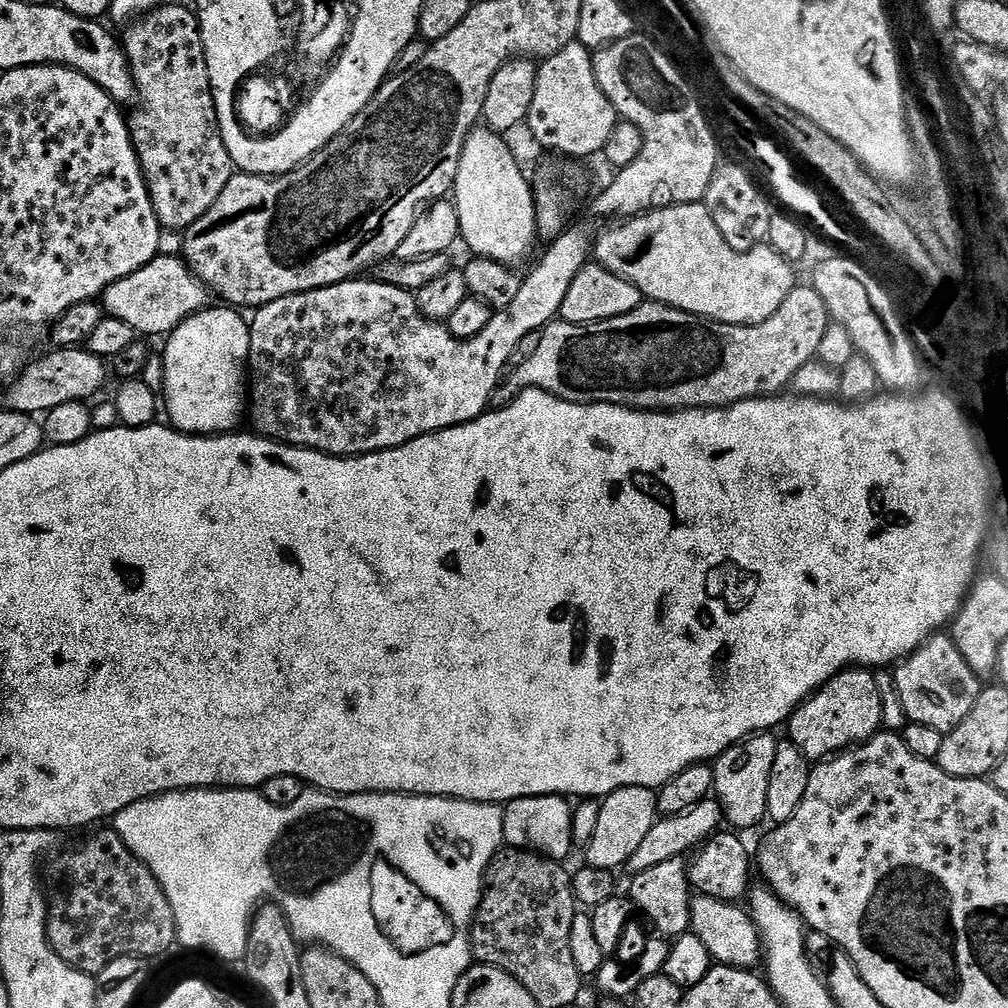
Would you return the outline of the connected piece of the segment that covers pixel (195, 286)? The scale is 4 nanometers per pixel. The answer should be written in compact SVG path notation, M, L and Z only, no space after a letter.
M179 255L155 256L142 270L134 270L126 278L114 282L105 290L102 303L105 313L126 322L137 334L163 337L173 332L186 318L204 311L210 293L203 282L188 269Z

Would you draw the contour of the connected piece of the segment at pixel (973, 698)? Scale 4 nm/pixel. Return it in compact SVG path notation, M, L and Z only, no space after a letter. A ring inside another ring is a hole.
M948 634L931 636L916 652L899 661L894 668L894 679L895 692L907 719L945 734L953 732L958 722L974 710L982 687L981 677L970 670L966 658L962 658L962 650L958 650Z

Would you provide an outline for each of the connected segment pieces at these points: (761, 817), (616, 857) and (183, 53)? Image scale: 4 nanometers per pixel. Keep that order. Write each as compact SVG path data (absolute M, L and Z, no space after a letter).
M772 732L747 736L745 740L730 746L714 761L714 796L720 801L724 820L732 823L729 825L733 829L756 828L760 823L765 823L768 815L766 797L770 791L770 769L774 766L774 754L778 751L778 740L774 737Z
M626 786L603 797L598 814L598 827L594 829L594 838L590 838L586 845L587 867L623 869L628 860L634 858L634 850L638 850L638 845L646 839L646 834L654 830L657 819L656 792L651 788Z
M169 2L145 12L127 25L128 33L122 36L140 104L127 117L128 132L140 160L154 214L164 230L186 230L198 222L218 202L218 194L226 190L226 182L234 175L210 86L200 21L197 13L188 8Z

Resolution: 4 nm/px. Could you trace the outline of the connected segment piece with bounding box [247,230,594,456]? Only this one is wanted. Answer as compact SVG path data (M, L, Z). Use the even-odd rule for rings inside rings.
M564 231L557 240L551 241L545 247L548 249L545 250L540 264L534 265L532 273L521 279L520 289L518 295L514 297L514 302L510 302L510 306L493 311L490 326L486 326L482 334L474 334L474 338L469 340L454 338L443 323L427 320L425 316L421 316L413 293L393 284L385 284L376 278L343 280L341 284L331 284L329 288L315 288L309 292L299 292L293 296L278 298L274 302L263 304L255 309L253 316L256 317L251 317L250 320L250 354L247 371L250 377L250 420L252 416L252 424L257 428L255 431L265 440L279 440L281 444L291 444L294 448L313 448L315 452L325 452L328 456L365 456L367 452L381 452L387 448L409 444L422 434L430 434L443 428L453 428L459 424L477 420L479 416L489 411L494 390L502 383L500 371L504 367L505 369L509 367L508 359L511 361L515 357L518 342L522 342L526 334L540 332L547 324L559 317L562 301L566 298L566 293L570 291L570 282L574 282L578 270L582 270L585 264L589 263L594 252L593 241L591 239L588 241L588 236L584 232L572 231Z

